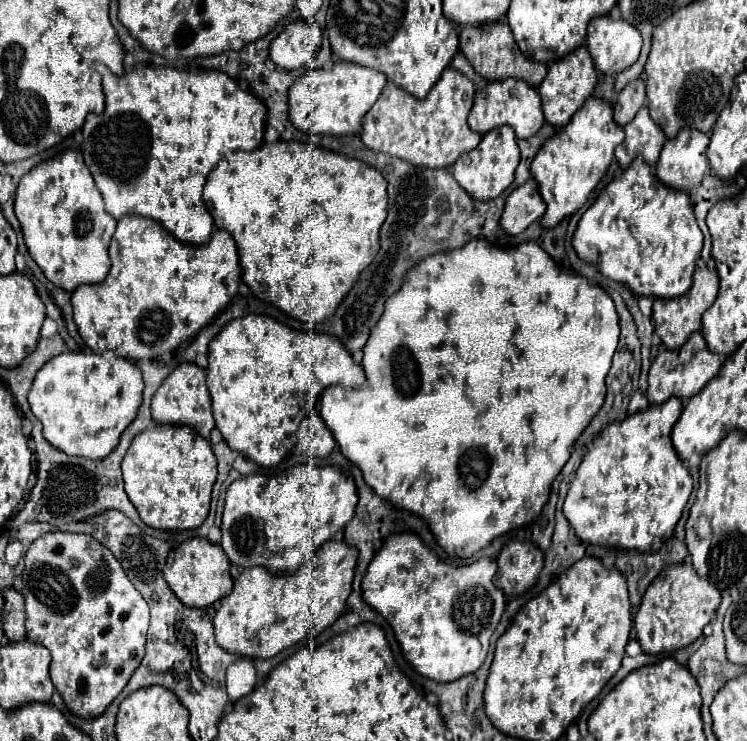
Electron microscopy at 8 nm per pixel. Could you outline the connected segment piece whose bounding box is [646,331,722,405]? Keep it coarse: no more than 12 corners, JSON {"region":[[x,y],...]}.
{"region":[[700,331],[660,351],[648,403],[690,399],[722,367]]}

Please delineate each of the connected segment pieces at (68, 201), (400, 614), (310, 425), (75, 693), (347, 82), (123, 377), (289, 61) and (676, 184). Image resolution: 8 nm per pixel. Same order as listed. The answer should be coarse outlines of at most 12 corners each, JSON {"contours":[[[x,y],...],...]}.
{"contours":[[[78,151],[24,175],[28,253],[70,293],[104,281],[116,219]],[[392,533],[362,579],[406,661],[450,683],[484,663],[496,561],[442,563]],[[316,411],[300,423],[296,449],[326,457],[336,447]],[[108,547],[24,555],[26,639],[98,717],[146,651],[148,603]],[[334,61],[290,87],[288,115],[312,135],[360,133],[384,73]],[[62,353],[28,393],[44,437],[100,461],[134,421],[142,371]],[[296,21],[270,43],[270,59],[292,71],[320,51],[322,33]],[[682,129],[656,165],[658,181],[680,191],[708,169],[710,137]]]}

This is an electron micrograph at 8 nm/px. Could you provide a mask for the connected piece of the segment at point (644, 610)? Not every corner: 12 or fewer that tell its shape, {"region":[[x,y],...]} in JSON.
{"region":[[690,563],[652,581],[634,619],[642,651],[702,635],[720,591]]}

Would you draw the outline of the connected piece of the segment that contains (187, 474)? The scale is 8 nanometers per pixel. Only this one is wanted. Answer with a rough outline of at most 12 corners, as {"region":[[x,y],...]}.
{"region":[[156,425],[122,459],[144,525],[196,529],[216,457],[190,427]]}

